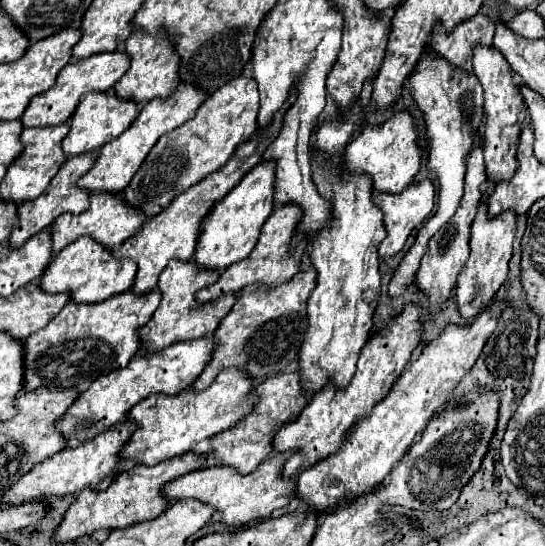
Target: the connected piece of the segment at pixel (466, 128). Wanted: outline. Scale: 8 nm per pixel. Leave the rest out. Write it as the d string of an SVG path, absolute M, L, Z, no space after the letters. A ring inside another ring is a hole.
M429 46L423 52L423 58L417 62L413 74L409 76L409 84L413 90L413 98L419 106L419 110L425 116L427 122L427 166L435 174L439 182L439 210L435 216L431 216L423 228L419 230L419 236L411 250L401 260L391 284L389 294L399 296L407 284L415 278L419 270L419 262L427 250L429 238L453 216L461 202L463 194L463 178L465 178L465 160L473 148L473 132L479 130L481 118L483 118L483 88L477 82L475 74L465 74L465 70L457 70L457 66L449 66L445 58L437 58Z

